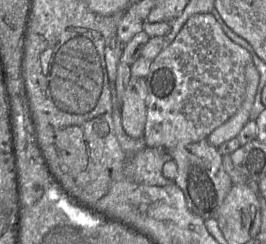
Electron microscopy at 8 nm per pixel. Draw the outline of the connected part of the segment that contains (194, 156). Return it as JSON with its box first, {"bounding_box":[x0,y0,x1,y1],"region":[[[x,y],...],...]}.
{"bounding_box":[166,139,233,219],"region":[[[206,139],[166,150],[177,164],[174,183],[183,191],[190,210],[203,219],[217,218],[218,211],[233,185],[223,168],[221,153]]]}

